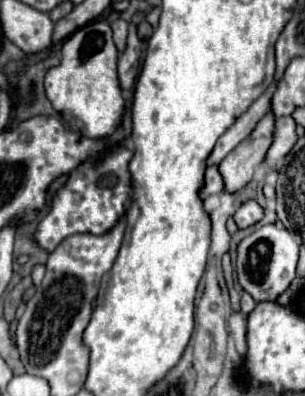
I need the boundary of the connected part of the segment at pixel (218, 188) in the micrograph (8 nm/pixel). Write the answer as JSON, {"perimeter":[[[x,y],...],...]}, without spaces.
{"perimeter":[[[209,166],[205,170],[205,182],[203,182],[201,190],[199,190],[199,198],[205,200],[207,196],[219,194],[219,192],[223,192],[223,178],[219,178],[217,166]]]}

